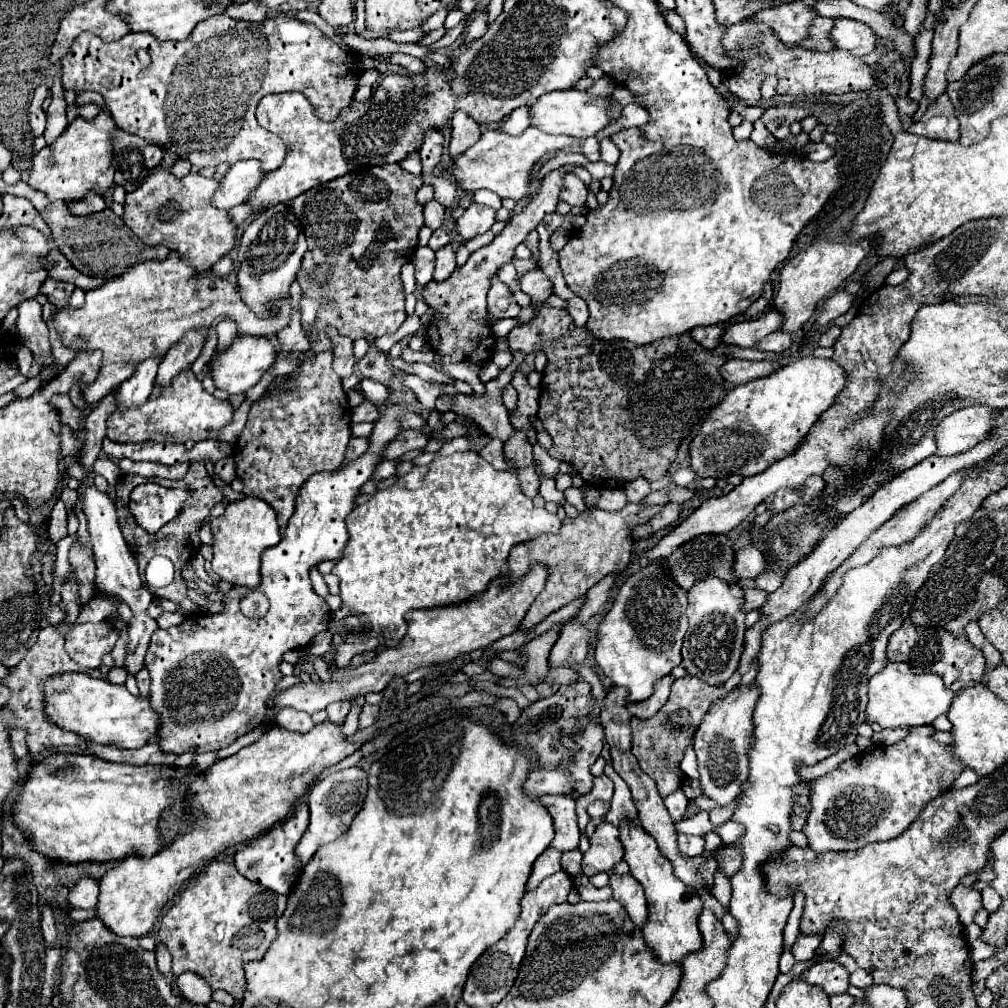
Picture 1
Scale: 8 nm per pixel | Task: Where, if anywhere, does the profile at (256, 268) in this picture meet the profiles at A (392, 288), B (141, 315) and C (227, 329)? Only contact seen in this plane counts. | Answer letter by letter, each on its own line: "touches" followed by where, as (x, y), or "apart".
A: touches (304, 235)
B: touches (253, 308)
C: apart

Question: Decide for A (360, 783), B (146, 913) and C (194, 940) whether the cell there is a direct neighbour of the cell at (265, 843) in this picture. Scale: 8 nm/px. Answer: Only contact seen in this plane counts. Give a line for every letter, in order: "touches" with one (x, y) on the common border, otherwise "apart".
A: touches (304, 832)
B: touches (273, 825)
C: touches (258, 883)

